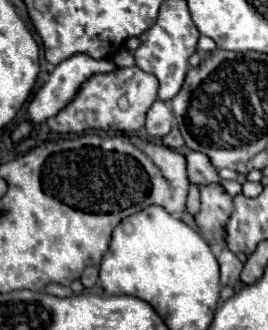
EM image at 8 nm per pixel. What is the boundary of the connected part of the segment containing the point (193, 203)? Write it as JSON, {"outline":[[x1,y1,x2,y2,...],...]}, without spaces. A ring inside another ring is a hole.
{"outline":[[190,186,190,194,188,194,188,204,186,204,186,210,192,214,192,216,196,216,198,214,198,210,200,210,200,198,198,198,198,192,194,192,194,190,198,190,198,186]]}

